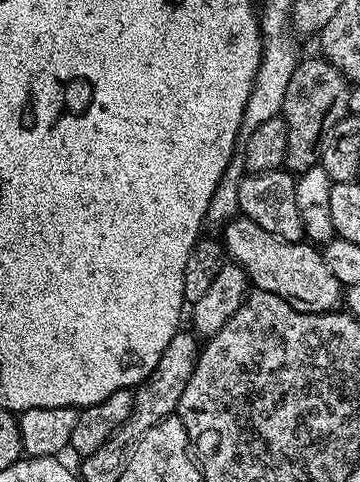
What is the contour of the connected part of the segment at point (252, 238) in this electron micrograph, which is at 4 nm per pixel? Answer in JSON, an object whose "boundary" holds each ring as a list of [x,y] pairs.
{"boundary":[[[235,216],[225,223],[224,249],[229,261],[244,268],[249,285],[256,290],[272,292],[286,299],[292,308],[309,314],[323,314],[338,310],[344,298],[343,284],[329,271],[323,251],[309,241],[283,242],[274,235],[264,232],[252,220]]]}

